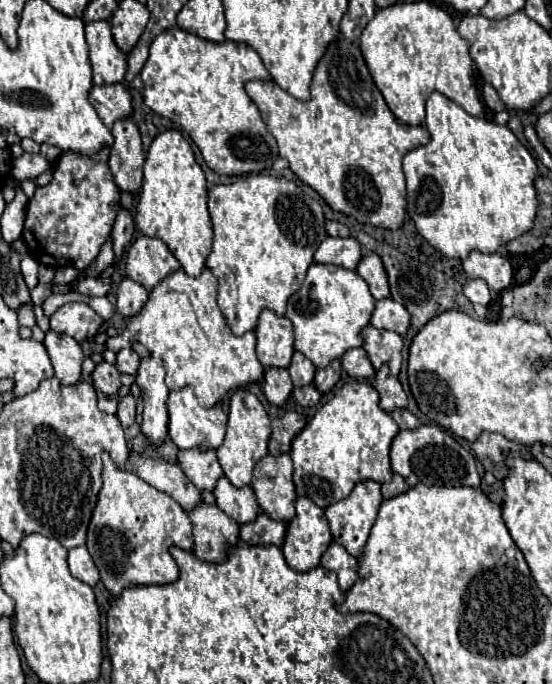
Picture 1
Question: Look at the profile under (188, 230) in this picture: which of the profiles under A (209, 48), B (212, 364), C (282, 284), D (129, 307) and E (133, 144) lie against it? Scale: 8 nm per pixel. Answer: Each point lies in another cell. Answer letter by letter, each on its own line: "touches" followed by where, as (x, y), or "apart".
A: touches (184, 133)
B: touches (192, 276)
C: touches (211, 224)
D: apart
E: touches (142, 175)

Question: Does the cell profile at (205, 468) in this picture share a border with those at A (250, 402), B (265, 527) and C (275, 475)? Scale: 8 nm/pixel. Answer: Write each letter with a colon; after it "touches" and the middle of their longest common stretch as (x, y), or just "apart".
A: touches (219, 463)
B: apart
C: apart

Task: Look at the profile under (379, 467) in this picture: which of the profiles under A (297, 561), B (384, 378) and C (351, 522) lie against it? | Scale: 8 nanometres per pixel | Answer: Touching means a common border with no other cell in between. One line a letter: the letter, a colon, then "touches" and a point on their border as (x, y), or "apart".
A: touches (313, 501)
B: touches (378, 398)
C: touches (351, 490)

